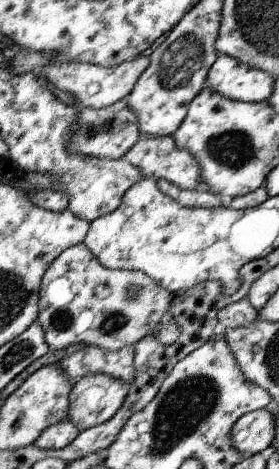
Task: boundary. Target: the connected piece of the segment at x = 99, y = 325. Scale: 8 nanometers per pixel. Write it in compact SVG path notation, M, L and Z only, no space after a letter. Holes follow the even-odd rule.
M83 242L61 253L44 274L39 302L40 312L36 321L44 328L44 337L51 350L61 350L80 343L85 346L98 346L103 350L121 350L125 346L135 347L137 342L151 334L161 344L171 346L181 334L175 318L169 314L172 300L173 293L159 286L153 278L149 278L143 272L105 267ZM133 284L139 284L141 290L131 296L129 290Z

